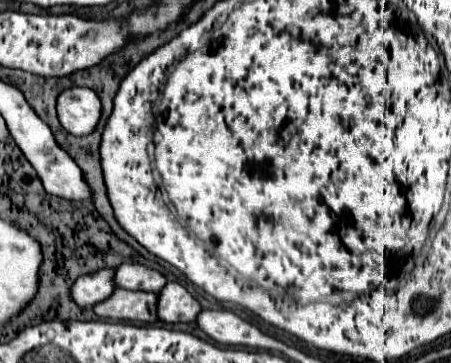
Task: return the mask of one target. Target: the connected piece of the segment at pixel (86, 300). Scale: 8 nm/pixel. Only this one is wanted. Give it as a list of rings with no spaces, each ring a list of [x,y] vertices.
[[[99,270],[85,274],[75,280],[71,286],[71,298],[79,308],[95,306],[101,300],[105,300],[115,288],[111,286],[111,274],[113,270]]]

